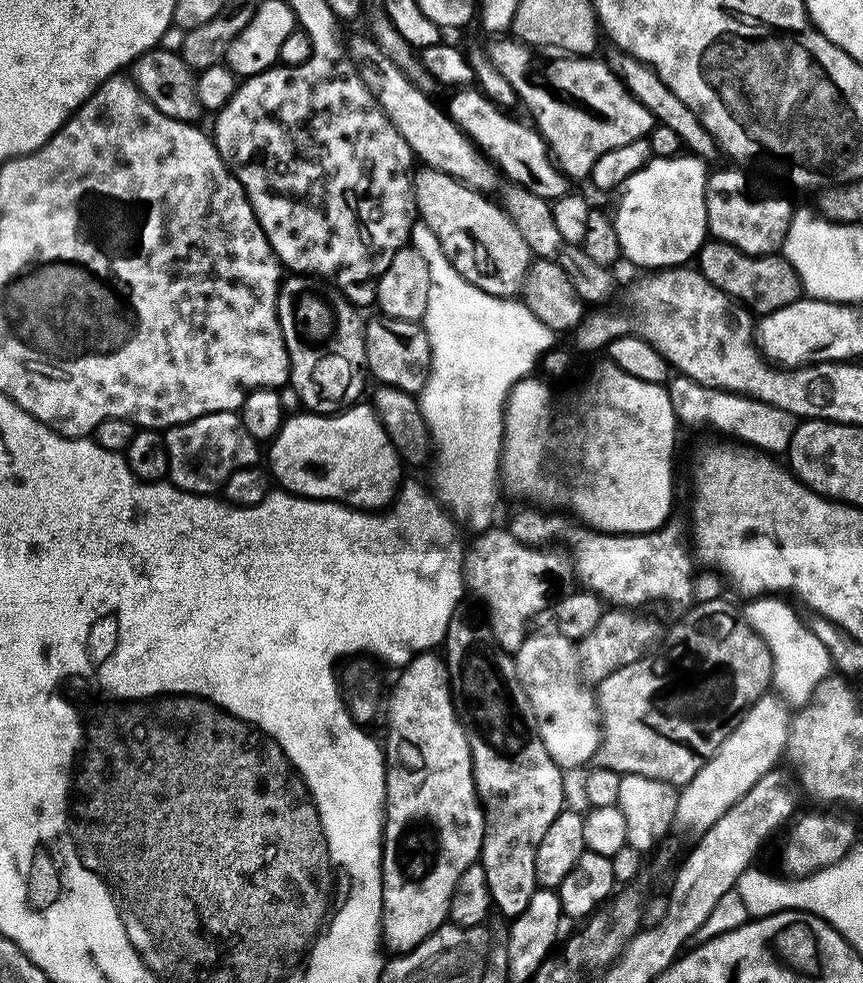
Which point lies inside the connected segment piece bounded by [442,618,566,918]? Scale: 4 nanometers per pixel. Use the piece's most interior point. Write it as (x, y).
(521, 789)

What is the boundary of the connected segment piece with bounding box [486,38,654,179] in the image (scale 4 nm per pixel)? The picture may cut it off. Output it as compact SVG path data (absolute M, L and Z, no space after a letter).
M498 38L498 40L492 43L486 48L486 53L488 55L488 60L498 69L499 73L502 74L504 78L516 91L517 97L521 101L524 100L528 103L528 108L530 111L536 115L536 121L534 121L535 127L538 129L539 134L544 139L544 143L547 144L549 153L554 157L555 163L558 165L561 172L566 176L575 179L584 176L584 178L589 177L592 173L592 167L594 162L598 162L598 158L602 158L602 154L606 154L610 150L614 150L618 146L626 146L626 142L634 142L635 140L643 140L645 137L651 133L654 127L654 121L650 110L638 102L635 97L628 93L628 87L625 86L623 80L620 79L619 75L613 70L613 67L608 63L608 65L602 60L596 60L597 57L573 57L573 56L557 56L558 58L552 59L544 68L544 73L541 76L532 76L532 53L533 49L522 41L511 38L511 40L502 40L506 38Z

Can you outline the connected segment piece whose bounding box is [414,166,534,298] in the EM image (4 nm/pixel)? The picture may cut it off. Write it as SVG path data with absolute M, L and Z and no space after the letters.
M427 166L421 169L414 176L416 210L423 224L438 234L438 242L442 242L442 250L446 258L450 258L454 270L458 270L463 280L478 286L478 290L486 294L515 297L528 272L528 263L534 260L518 226L514 226L497 201L495 204L487 200L489 197L485 193L467 188L445 172L435 172Z

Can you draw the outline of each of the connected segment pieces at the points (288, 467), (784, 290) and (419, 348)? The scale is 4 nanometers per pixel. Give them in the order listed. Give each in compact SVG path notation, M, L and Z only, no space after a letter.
M357 402L335 414L289 415L283 421L279 431L270 440L272 449L266 452L272 476L280 483L277 485L283 491L310 500L343 502L357 510L380 510L388 499L393 499L402 469L400 454L394 441L388 437L388 431L384 429L384 423L377 416L375 407L371 403L364 403Z
M709 238L696 253L694 264L706 278L706 282L718 286L718 290L731 296L749 313L757 317L766 316L772 311L781 310L784 306L790 306L802 296L800 279L794 266L780 254L747 256L725 240Z
M369 319L365 323L364 341L366 342L367 373L380 381L378 383L381 385L394 387L409 394L418 394L425 384L431 362L429 336L426 334L423 325L417 321L379 319Z

